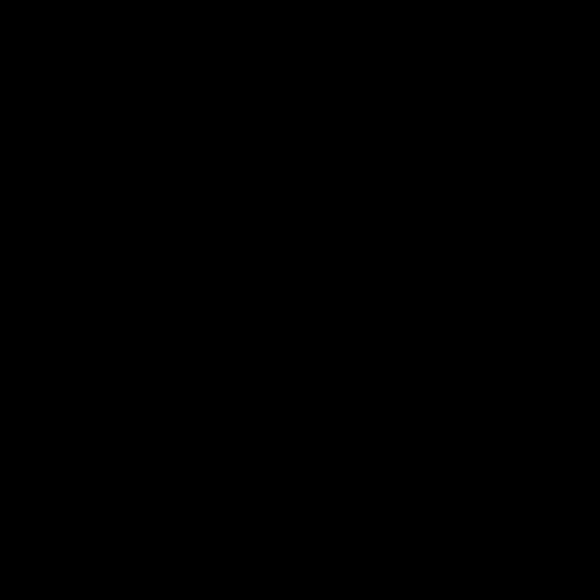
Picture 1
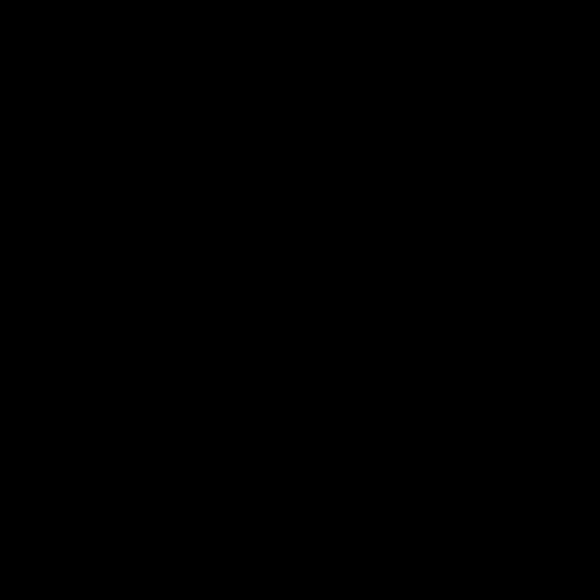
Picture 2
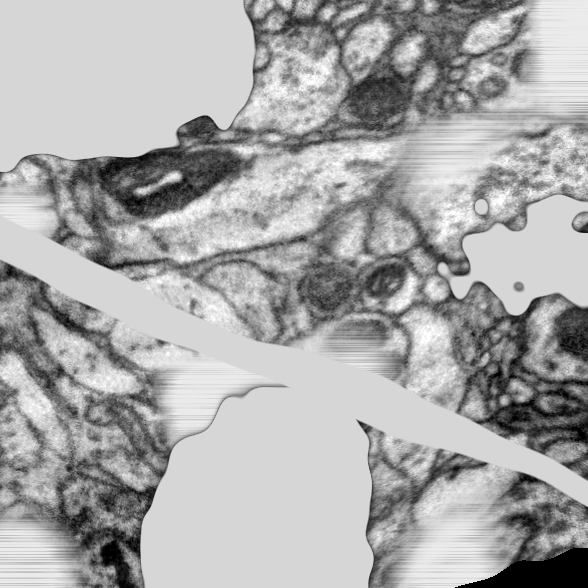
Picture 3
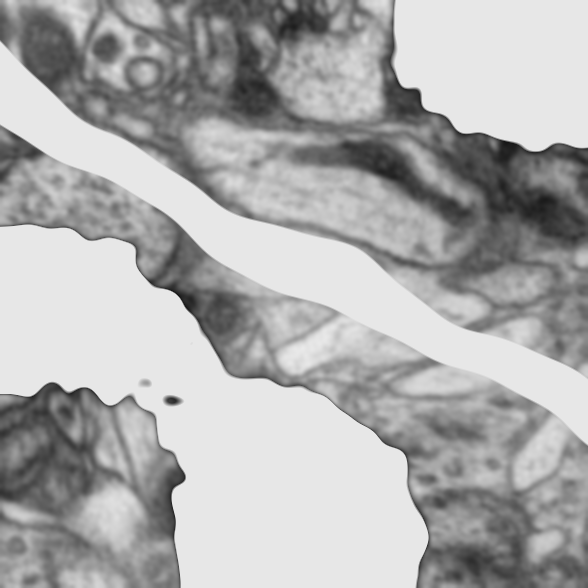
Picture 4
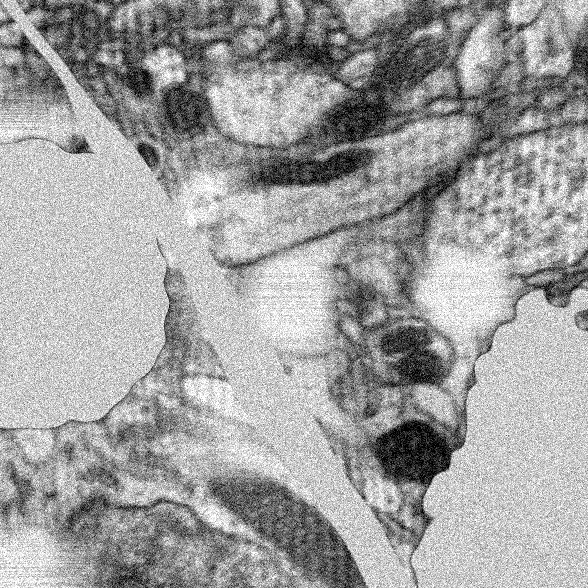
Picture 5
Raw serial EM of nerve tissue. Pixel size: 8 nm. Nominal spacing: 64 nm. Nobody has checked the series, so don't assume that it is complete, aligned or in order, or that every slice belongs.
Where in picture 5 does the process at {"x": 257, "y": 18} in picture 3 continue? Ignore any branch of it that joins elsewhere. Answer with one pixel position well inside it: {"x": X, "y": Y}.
{"x": 247, "y": 41}

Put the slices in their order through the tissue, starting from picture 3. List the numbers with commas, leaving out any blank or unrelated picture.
3, 4, 5

